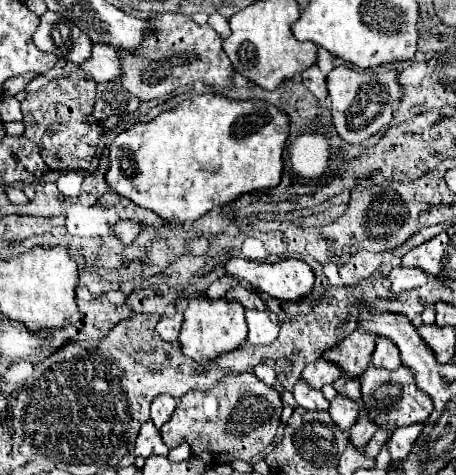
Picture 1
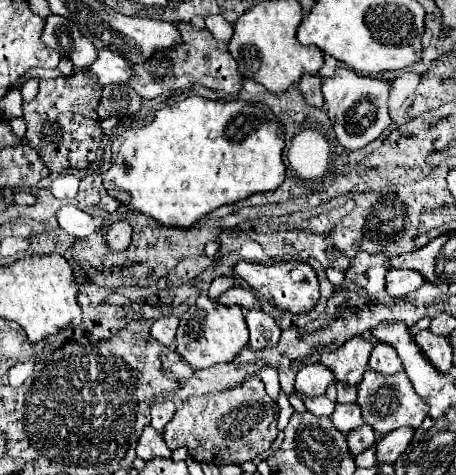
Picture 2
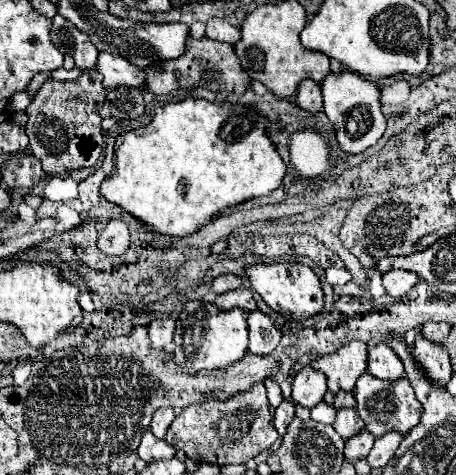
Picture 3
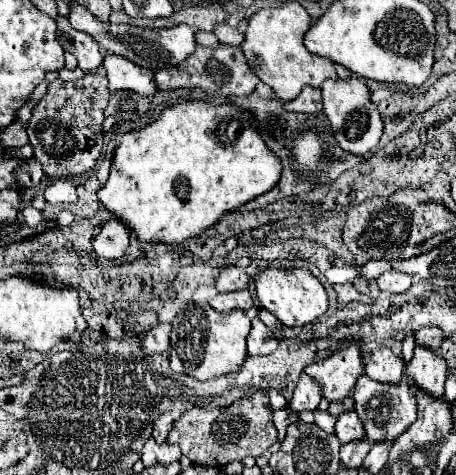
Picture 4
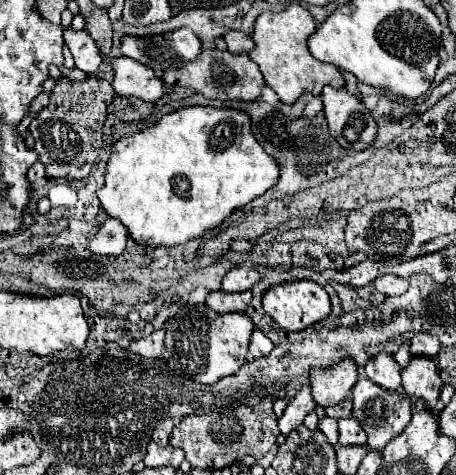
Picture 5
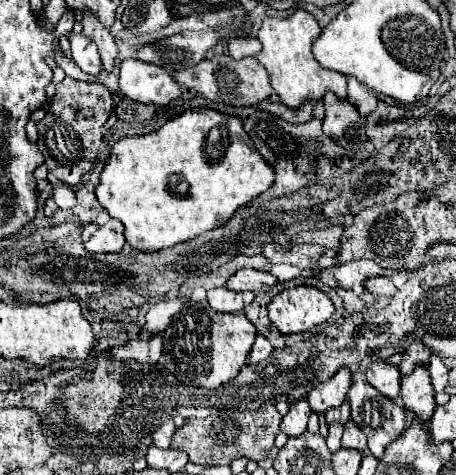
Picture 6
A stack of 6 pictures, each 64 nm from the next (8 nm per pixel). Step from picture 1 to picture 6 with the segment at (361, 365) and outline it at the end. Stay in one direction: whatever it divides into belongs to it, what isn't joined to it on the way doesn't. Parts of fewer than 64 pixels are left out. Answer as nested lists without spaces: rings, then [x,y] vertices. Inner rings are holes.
[[[340,368],[330,380],[320,382],[308,392],[308,402],[314,412],[324,414],[328,408],[340,406],[346,400],[350,386],[352,386],[352,372],[348,368]]]

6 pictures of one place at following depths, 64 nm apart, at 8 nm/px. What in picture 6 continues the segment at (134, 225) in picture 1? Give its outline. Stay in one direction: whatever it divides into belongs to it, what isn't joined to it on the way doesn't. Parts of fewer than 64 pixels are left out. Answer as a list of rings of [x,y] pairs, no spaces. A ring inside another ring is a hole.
[[[108,220],[104,226],[98,228],[96,234],[84,244],[88,252],[120,252],[120,248],[126,244],[124,240],[124,226],[120,220]]]

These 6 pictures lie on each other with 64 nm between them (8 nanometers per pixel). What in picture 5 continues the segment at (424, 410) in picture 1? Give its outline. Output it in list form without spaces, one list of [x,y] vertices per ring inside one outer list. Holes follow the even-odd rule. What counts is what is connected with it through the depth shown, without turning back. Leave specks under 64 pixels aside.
[[[362,376],[354,388],[352,388],[352,400],[354,400],[354,410],[352,416],[360,422],[368,436],[368,446],[372,450],[384,450],[384,446],[394,440],[406,426],[408,420],[412,420],[412,400],[408,400],[402,392],[388,392],[386,388],[380,388],[378,384],[372,384],[366,376]]]

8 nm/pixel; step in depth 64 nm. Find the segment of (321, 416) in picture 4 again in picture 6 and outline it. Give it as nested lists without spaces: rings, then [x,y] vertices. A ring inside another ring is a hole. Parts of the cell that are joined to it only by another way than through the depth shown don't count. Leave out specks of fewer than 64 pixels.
[[[340,422],[328,424],[328,436],[326,436],[326,444],[328,444],[330,452],[340,450],[340,438],[342,438],[342,424],[340,424]]]

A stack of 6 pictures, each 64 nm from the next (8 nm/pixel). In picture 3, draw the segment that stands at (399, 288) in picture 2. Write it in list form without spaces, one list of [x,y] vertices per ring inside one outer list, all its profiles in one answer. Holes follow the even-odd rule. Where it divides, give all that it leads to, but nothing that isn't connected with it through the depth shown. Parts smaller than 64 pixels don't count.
[[[390,270],[390,272],[384,274],[384,288],[390,290],[390,296],[394,296],[394,298],[406,296],[418,282],[420,280],[418,280],[418,276],[414,272]]]

